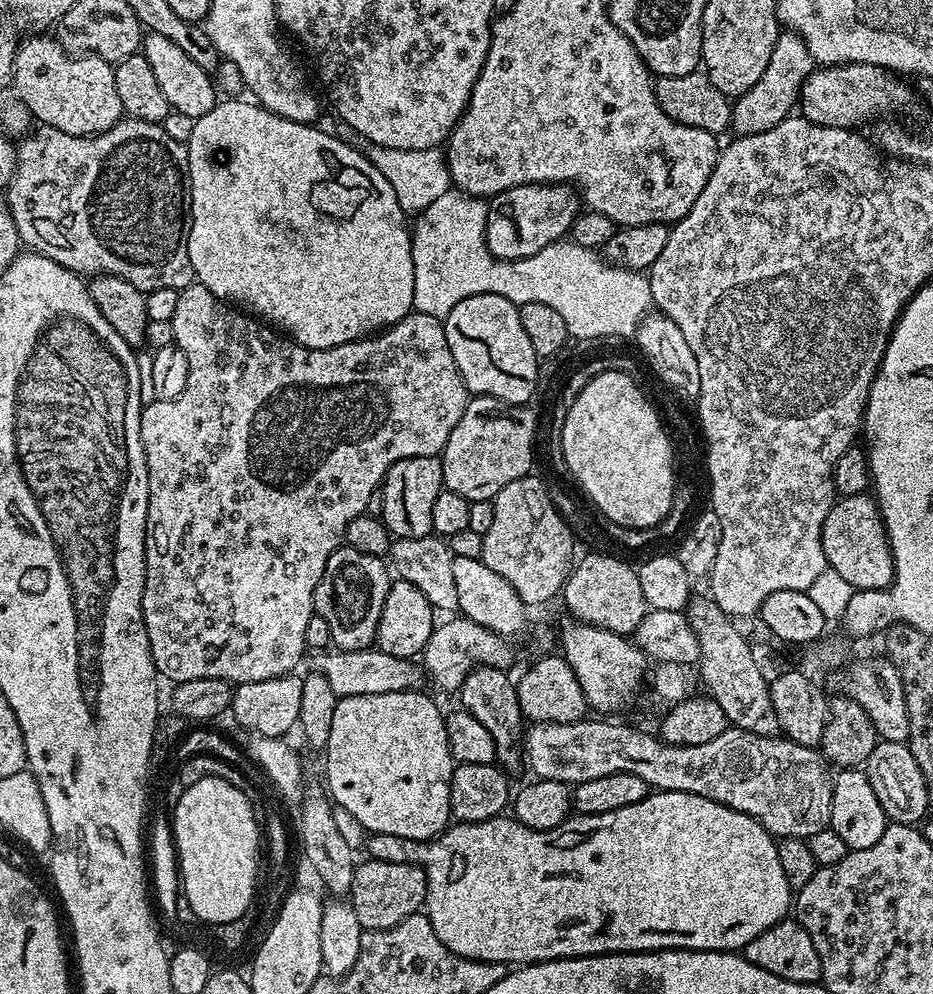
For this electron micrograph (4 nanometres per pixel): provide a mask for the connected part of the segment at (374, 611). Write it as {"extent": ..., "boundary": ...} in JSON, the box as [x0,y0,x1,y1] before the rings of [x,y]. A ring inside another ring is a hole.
{"extent":[314,546,390,650],"boundary":[[[347,546],[330,554],[314,594],[314,612],[326,618],[332,644],[337,649],[362,650],[375,645],[378,618],[382,618],[382,606],[386,606],[389,583],[390,568],[381,557],[362,554]]]}

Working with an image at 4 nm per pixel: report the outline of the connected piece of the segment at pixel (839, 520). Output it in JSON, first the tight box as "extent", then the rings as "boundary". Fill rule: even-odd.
{"extent":[822,495,894,590],"boundary":[[[871,495],[840,496],[832,505],[826,522],[822,522],[822,550],[828,567],[838,570],[856,590],[888,588],[892,584],[894,562],[888,541],[888,531],[880,516],[880,505]]]}

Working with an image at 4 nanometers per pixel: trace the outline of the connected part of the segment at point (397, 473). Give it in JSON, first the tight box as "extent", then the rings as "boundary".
{"extent":[382,456,445,538],"boundary":[[[415,456],[394,462],[384,476],[382,485],[385,498],[383,499],[382,519],[388,531],[396,538],[422,538],[433,535],[432,523],[434,522],[434,502],[438,494],[445,491],[444,475],[442,474],[442,460],[440,456]]]}

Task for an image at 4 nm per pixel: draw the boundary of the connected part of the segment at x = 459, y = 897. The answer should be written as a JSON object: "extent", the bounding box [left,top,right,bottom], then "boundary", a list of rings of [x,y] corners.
{"extent":[366,791,794,966],"boundary":[[[653,791],[642,802],[634,802],[634,806],[622,806],[622,810],[610,810],[606,814],[594,814],[593,816],[573,815],[564,820],[554,830],[530,830],[530,826],[522,826],[511,815],[501,814],[490,818],[486,822],[474,822],[473,824],[453,823],[444,829],[435,840],[407,840],[398,838],[394,834],[382,834],[381,832],[369,835],[366,840],[367,847],[372,847],[371,855],[378,860],[402,860],[418,864],[426,874],[426,898],[424,908],[430,926],[434,926],[434,934],[438,934],[438,940],[442,946],[446,946],[454,954],[462,958],[471,960],[481,960],[482,962],[494,962],[505,966],[523,966],[525,964],[541,964],[547,960],[569,960],[575,956],[606,956],[609,952],[658,952],[661,950],[687,950],[690,952],[734,952],[739,953],[751,940],[758,938],[770,926],[774,926],[780,920],[789,915],[790,909],[794,904],[794,890],[786,882],[786,874],[782,871],[781,864],[778,863],[777,841],[774,837],[758,823],[754,818],[742,814],[738,810],[728,808],[724,804],[714,802],[710,798],[702,798],[698,794],[686,794],[685,792],[661,792]]]}

